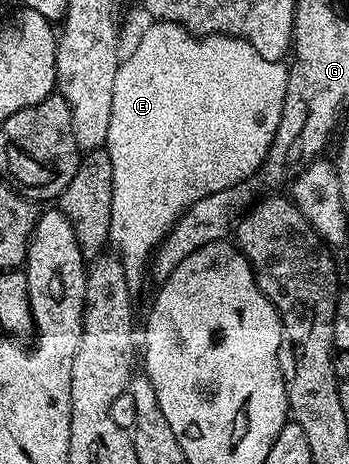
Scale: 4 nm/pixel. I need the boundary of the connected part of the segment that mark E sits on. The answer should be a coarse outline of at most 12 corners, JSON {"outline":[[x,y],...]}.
{"outline":[[151,22],[113,82],[111,238],[139,290],[258,173],[287,68]]}

